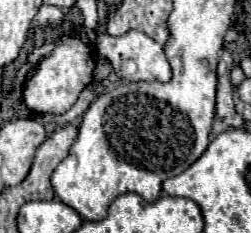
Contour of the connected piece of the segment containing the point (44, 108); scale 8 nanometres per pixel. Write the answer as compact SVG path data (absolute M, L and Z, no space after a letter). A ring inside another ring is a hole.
M63 36L63 40L55 46L51 56L43 58L37 66L37 72L25 84L23 100L29 110L39 114L63 114L67 112L79 98L81 90L91 84L95 68L95 52L91 46L83 44L79 38Z

